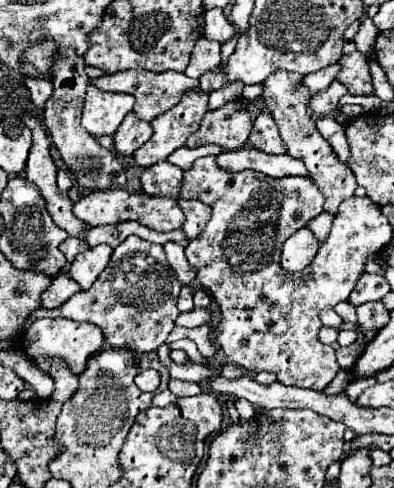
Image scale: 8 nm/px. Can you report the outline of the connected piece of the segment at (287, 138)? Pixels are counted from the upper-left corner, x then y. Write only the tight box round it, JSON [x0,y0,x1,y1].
[262,71,358,215]

